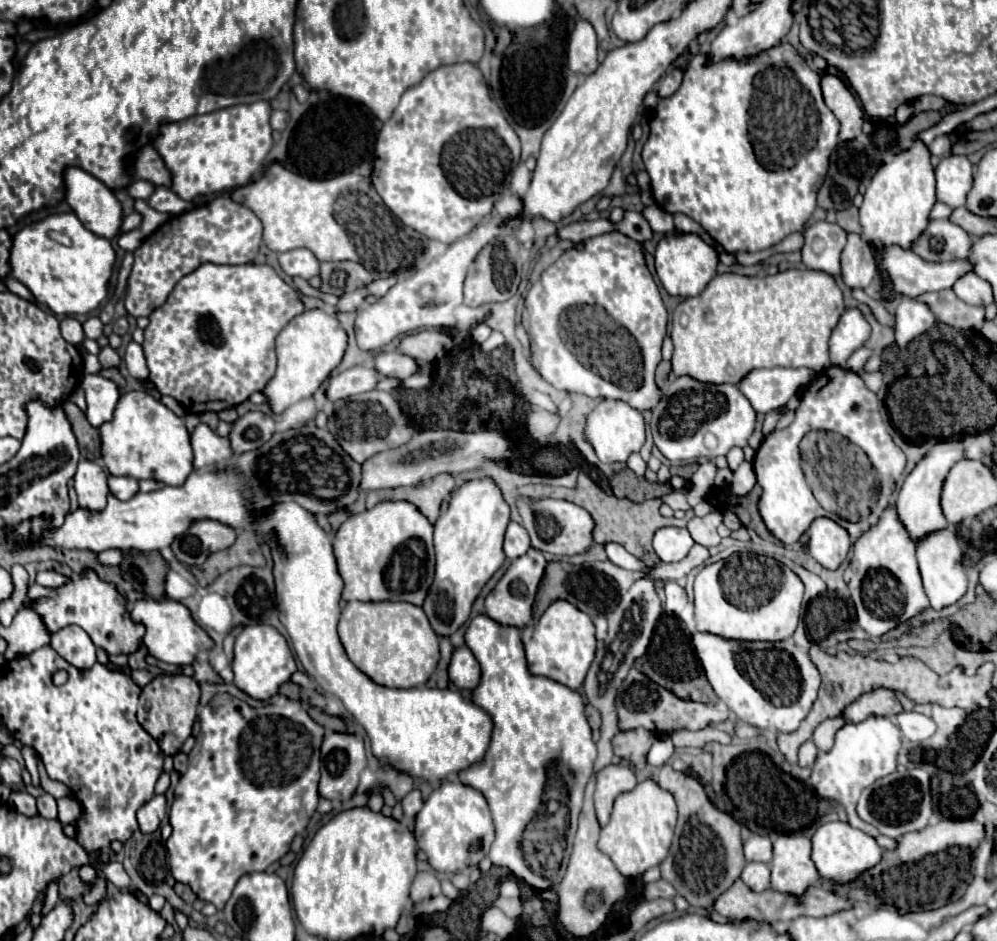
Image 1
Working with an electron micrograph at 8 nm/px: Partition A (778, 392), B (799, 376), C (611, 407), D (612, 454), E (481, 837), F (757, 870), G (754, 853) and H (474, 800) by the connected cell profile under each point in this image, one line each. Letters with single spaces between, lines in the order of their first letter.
A B
C D
E H
F
G

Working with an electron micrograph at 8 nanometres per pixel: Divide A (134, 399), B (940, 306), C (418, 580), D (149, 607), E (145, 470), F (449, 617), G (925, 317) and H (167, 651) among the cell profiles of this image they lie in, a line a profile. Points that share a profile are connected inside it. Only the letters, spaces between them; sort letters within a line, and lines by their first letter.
A E
B
C
D H
F
G

